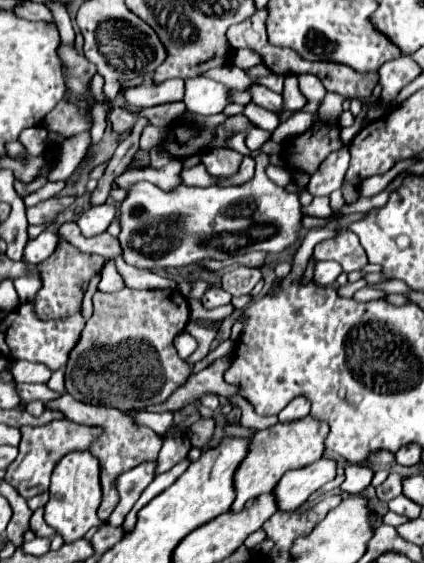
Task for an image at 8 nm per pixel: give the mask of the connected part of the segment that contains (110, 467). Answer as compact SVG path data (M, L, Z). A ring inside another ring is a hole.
M68 393L58 397L58 399L52 399L46 403L48 409L56 409L60 411L66 419L74 421L74 423L82 423L82 425L98 425L98 427L104 427L104 435L98 437L98 441L90 447L90 453L100 461L100 481L102 481L102 491L104 491L104 497L102 497L102 503L100 503L100 509L98 509L98 517L100 521L108 521L110 513L114 511L114 507L118 505L118 491L114 489L114 479L140 465L142 461L150 461L150 459L156 459L158 457L158 451L162 447L162 437L156 435L152 429L148 427L140 427L136 423L132 423L132 419L128 419L122 411L116 411L116 409L110 409L110 407L98 407L98 405L86 405L86 403L80 403L80 401L74 401L74 397L70 397Z

